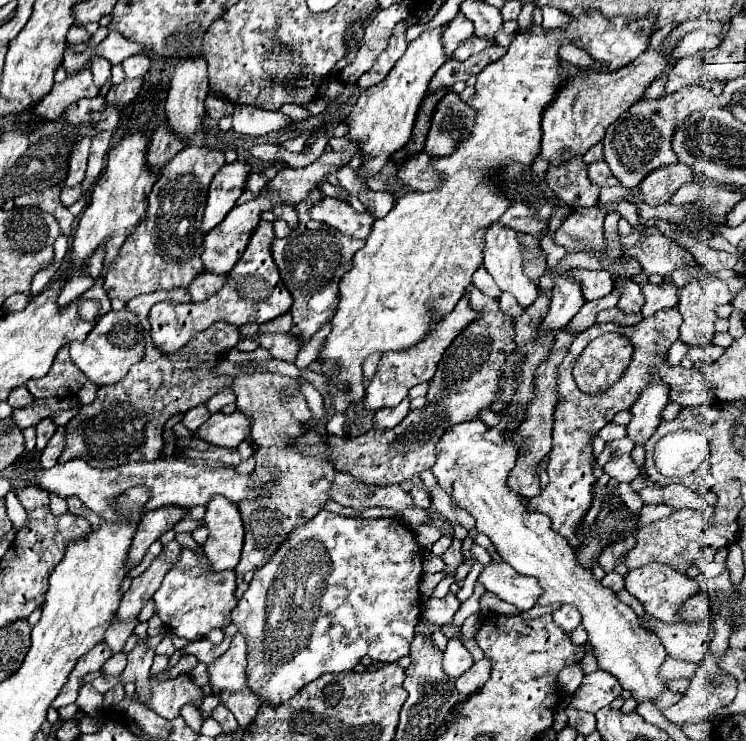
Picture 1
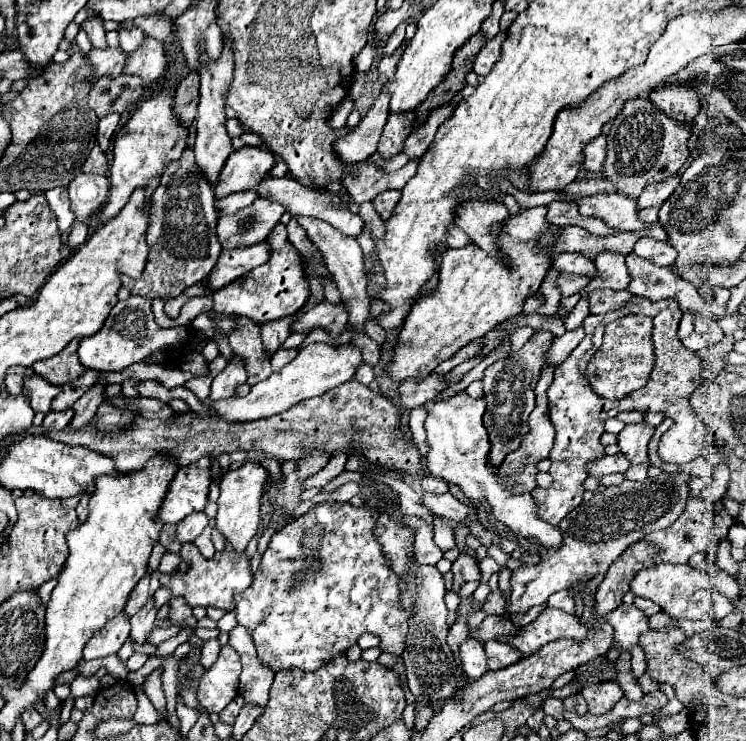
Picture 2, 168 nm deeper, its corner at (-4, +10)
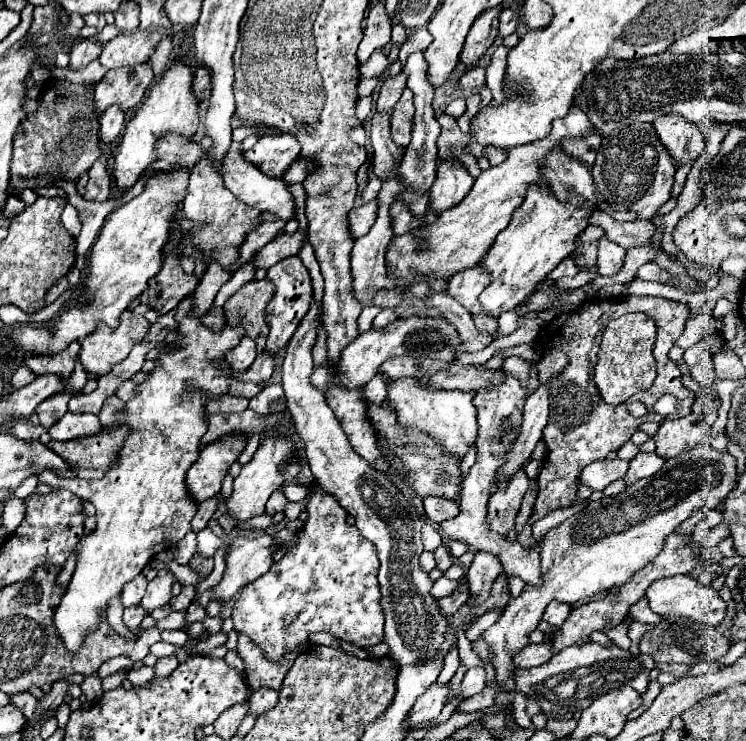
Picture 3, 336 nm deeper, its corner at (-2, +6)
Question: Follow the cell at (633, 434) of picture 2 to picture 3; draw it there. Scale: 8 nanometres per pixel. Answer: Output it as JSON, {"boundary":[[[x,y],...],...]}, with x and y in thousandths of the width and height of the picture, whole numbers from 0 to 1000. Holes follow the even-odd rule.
{"boundary":[[[857,611],[846,625],[843,625],[843,636],[838,641],[838,652],[849,655],[851,649],[862,646],[862,644],[873,644],[875,638],[881,638],[889,630],[889,619],[881,617],[881,611]]]}

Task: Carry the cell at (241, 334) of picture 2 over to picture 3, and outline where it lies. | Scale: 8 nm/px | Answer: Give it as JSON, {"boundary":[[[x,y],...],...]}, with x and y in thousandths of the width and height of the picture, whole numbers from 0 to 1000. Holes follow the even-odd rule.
{"boundary":[[[339,377],[328,382],[312,401],[304,404],[302,409],[302,425],[310,436],[323,436],[331,447],[331,455],[342,457],[345,474],[355,474],[355,460],[358,460],[358,433],[355,433],[355,417],[358,406],[363,406],[369,390],[363,379],[355,377]]]}

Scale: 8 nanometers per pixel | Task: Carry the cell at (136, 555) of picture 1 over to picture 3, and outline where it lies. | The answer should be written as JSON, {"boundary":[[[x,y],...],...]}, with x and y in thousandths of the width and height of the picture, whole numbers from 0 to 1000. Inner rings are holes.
{"boundary":[[[299,590],[299,595],[288,595],[269,609],[264,625],[251,638],[251,657],[261,668],[261,676],[275,676],[296,663],[307,630],[326,611],[328,601],[326,590]]]}

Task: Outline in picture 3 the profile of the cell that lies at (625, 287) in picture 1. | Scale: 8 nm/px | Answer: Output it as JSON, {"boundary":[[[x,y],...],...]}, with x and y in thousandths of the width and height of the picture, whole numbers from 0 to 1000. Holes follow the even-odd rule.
{"boundary":[[[814,320],[803,323],[803,368],[806,371],[824,371],[835,360],[835,347],[838,336],[824,331],[822,325],[814,325]]]}

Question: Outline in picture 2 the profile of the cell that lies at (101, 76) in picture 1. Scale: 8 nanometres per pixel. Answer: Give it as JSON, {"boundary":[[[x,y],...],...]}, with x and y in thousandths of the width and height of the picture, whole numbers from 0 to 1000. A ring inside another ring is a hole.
{"boundary":[[[125,23],[119,28],[114,28],[111,34],[111,42],[117,45],[119,55],[125,63],[130,66],[143,66],[143,58],[141,58],[141,39],[138,39],[138,28],[133,23]]]}

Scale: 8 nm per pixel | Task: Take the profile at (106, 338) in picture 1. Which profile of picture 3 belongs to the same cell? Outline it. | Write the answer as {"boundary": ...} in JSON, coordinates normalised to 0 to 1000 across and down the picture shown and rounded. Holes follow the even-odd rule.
{"boundary":[[[176,420],[162,422],[160,439],[154,444],[143,439],[133,439],[127,449],[119,449],[109,463],[106,487],[119,503],[143,506],[154,490],[165,487],[170,476],[192,460],[200,444],[200,433],[192,425],[181,425]]]}

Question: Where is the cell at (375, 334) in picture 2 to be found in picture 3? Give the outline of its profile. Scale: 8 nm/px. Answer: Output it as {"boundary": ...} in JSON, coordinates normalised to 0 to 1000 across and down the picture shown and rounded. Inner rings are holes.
{"boundary":[[[513,417],[503,430],[500,430],[500,441],[513,441],[521,439],[524,433],[529,433],[535,428],[527,417]]]}

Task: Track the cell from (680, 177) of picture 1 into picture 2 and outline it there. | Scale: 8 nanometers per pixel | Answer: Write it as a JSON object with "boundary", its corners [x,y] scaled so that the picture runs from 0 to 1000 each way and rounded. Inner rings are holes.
{"boundary":[[[905,233],[902,239],[897,239],[897,242],[891,242],[891,244],[867,250],[867,252],[862,255],[859,266],[854,269],[854,279],[857,279],[857,282],[865,282],[865,279],[875,279],[875,277],[891,274],[891,269],[908,255],[908,250],[910,250],[910,233]]]}

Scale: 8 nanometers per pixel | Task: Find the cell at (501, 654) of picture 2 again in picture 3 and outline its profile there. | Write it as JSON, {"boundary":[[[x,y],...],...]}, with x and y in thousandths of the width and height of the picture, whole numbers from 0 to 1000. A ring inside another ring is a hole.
{"boundary":[[[739,865],[723,868],[723,870],[709,870],[698,881],[690,884],[690,897],[701,900],[701,903],[723,900],[723,897],[731,897],[733,892],[739,892],[741,884],[744,881],[739,881]]]}

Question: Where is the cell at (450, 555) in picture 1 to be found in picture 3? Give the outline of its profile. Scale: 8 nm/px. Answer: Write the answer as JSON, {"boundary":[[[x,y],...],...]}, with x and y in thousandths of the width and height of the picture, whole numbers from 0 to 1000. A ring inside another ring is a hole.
{"boundary":[[[621,789],[615,795],[615,800],[605,800],[597,808],[586,808],[586,816],[588,816],[588,825],[594,827],[594,833],[605,833],[626,808],[629,808],[629,795],[626,795],[626,789]]]}

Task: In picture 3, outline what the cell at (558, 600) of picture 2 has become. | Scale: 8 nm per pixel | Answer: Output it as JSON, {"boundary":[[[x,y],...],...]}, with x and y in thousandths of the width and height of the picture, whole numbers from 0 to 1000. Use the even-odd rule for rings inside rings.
{"boundary":[[[739,811],[736,819],[733,819],[733,825],[731,825],[731,830],[728,830],[728,835],[731,835],[736,843],[752,846],[755,838],[760,835],[763,825],[765,825],[765,816],[760,816],[760,814],[749,814],[749,811]]]}

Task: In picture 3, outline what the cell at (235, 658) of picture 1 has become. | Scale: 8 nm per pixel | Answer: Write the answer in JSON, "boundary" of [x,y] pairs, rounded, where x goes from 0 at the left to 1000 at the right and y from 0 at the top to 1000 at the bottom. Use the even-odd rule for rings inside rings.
{"boundary":[[[320,857],[318,876],[328,895],[331,922],[336,930],[347,930],[347,927],[374,930],[379,922],[379,914],[385,911],[385,903],[390,903],[390,895],[395,892],[395,887],[406,881],[401,876],[401,881],[390,881],[390,887],[385,887],[385,892],[377,892],[377,895],[358,892],[358,887],[353,887],[350,876],[339,865],[334,865],[331,857]]]}

